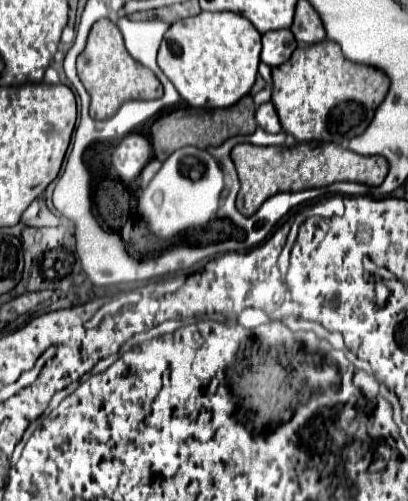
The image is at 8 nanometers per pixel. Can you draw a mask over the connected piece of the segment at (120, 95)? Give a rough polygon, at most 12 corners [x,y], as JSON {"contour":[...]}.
{"contour":[[99,19],[77,57],[93,119],[131,99],[159,99],[155,73]]}

